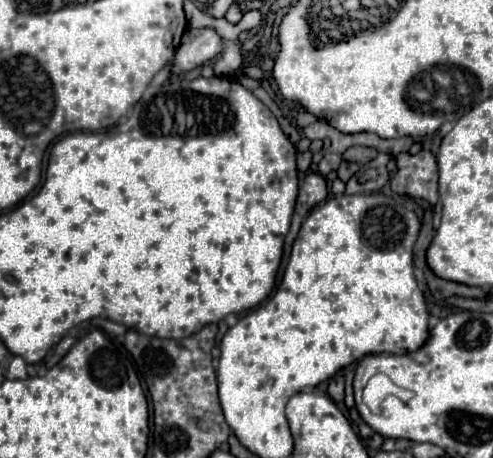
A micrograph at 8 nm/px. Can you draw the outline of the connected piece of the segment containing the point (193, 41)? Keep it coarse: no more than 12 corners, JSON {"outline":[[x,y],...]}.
{"outline":[[189,27],[173,57],[173,73],[221,55],[213,27]]}

